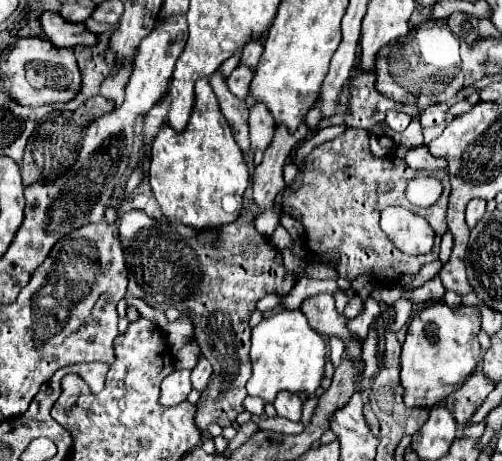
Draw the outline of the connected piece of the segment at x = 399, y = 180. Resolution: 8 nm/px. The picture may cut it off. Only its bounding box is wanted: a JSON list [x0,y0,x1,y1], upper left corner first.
[281,129,451,283]

